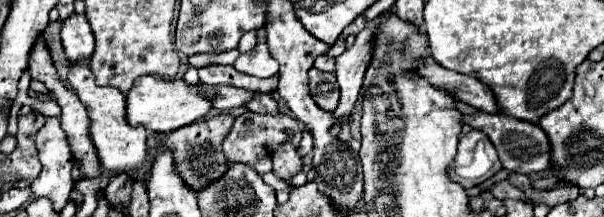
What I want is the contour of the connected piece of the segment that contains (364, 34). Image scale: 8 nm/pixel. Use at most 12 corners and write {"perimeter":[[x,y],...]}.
{"perimeter":[[374,18],[356,34],[354,44],[336,58],[336,78],[342,90],[334,110],[350,116],[360,94],[368,60],[372,60]]}

